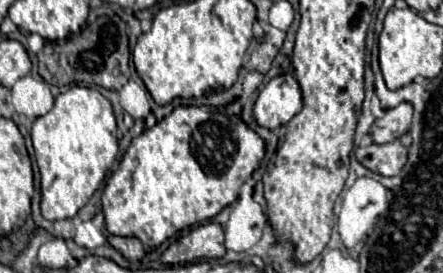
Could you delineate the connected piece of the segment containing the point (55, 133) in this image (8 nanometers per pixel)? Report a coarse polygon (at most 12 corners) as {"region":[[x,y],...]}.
{"region":[[71,86],[33,122],[41,212],[73,218],[115,164],[111,102]]}

